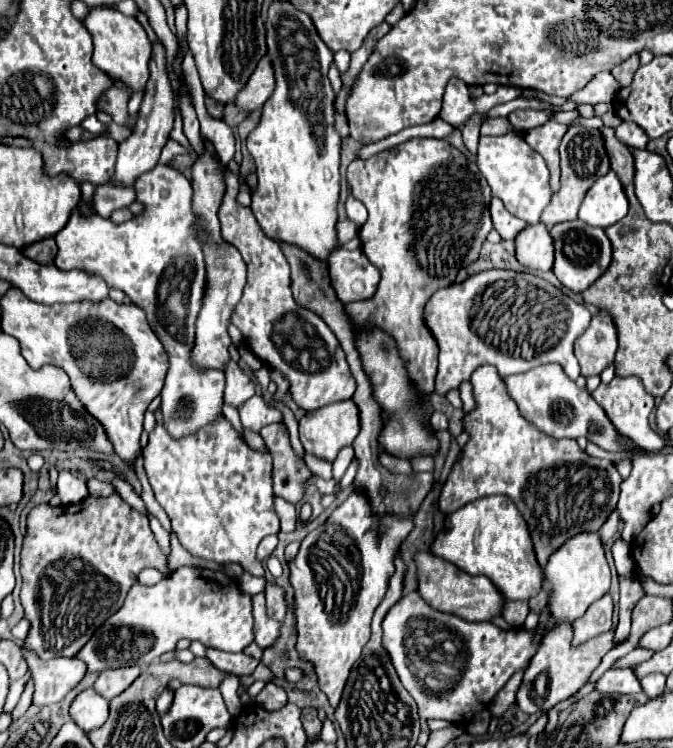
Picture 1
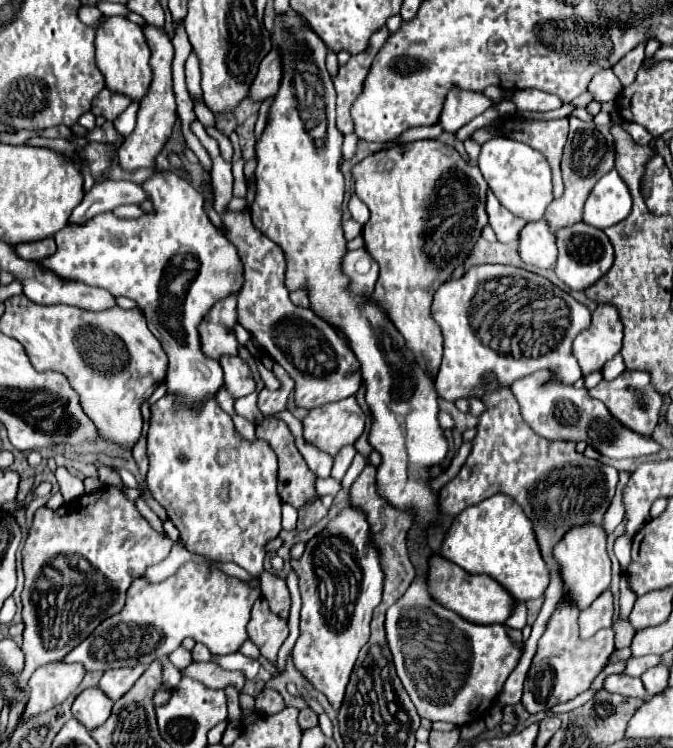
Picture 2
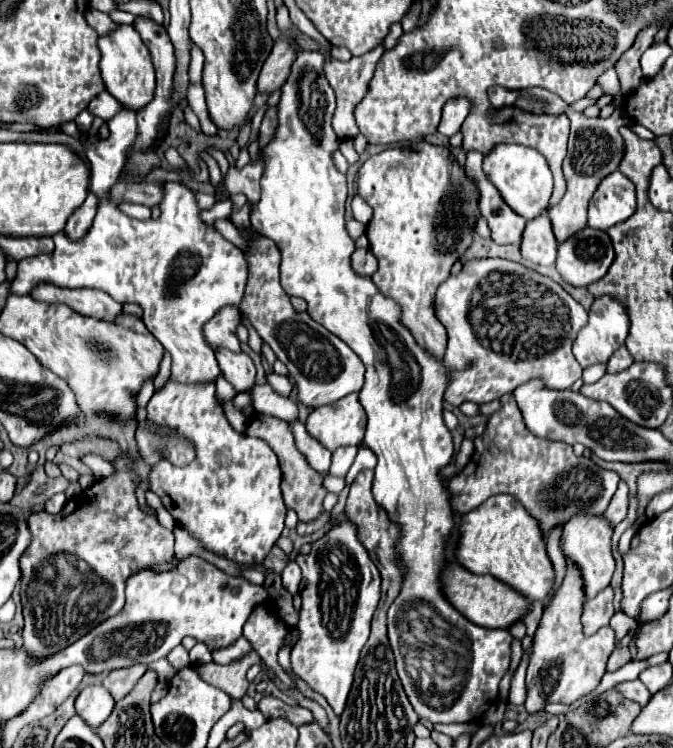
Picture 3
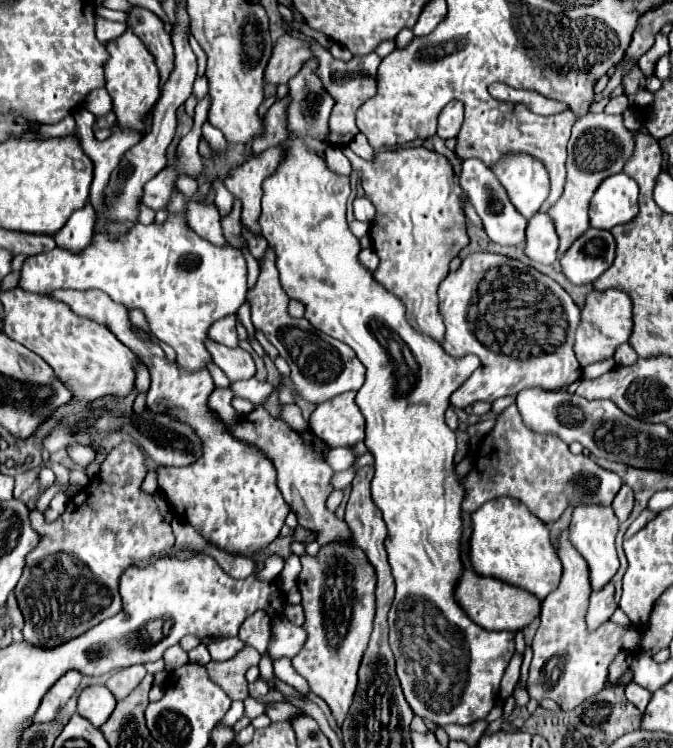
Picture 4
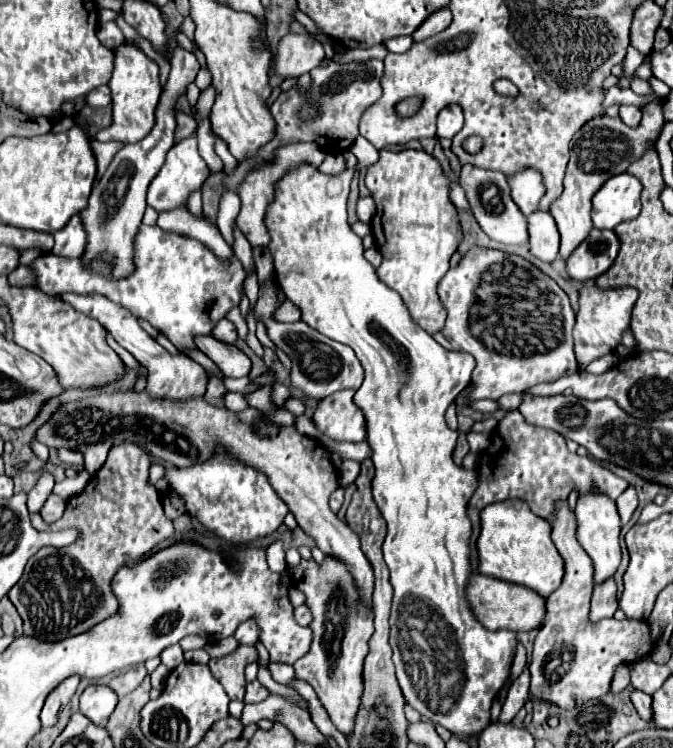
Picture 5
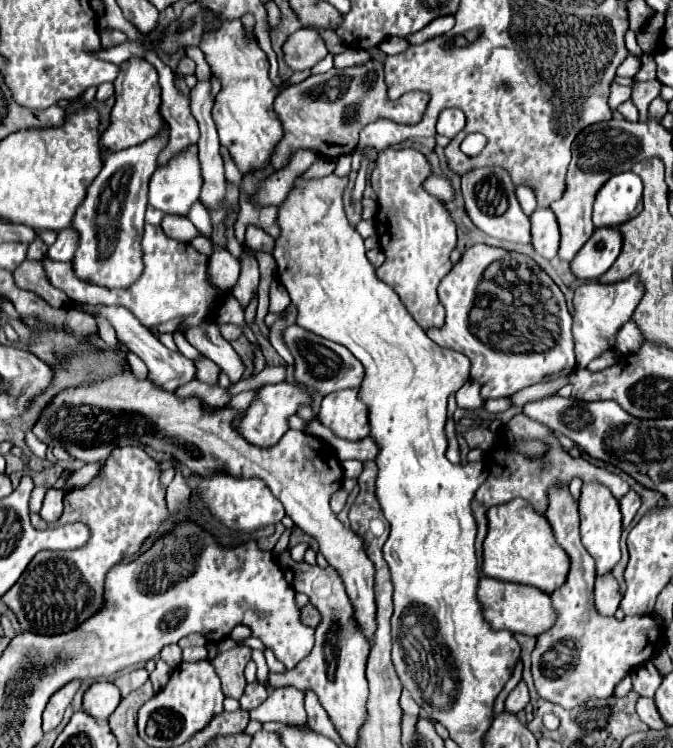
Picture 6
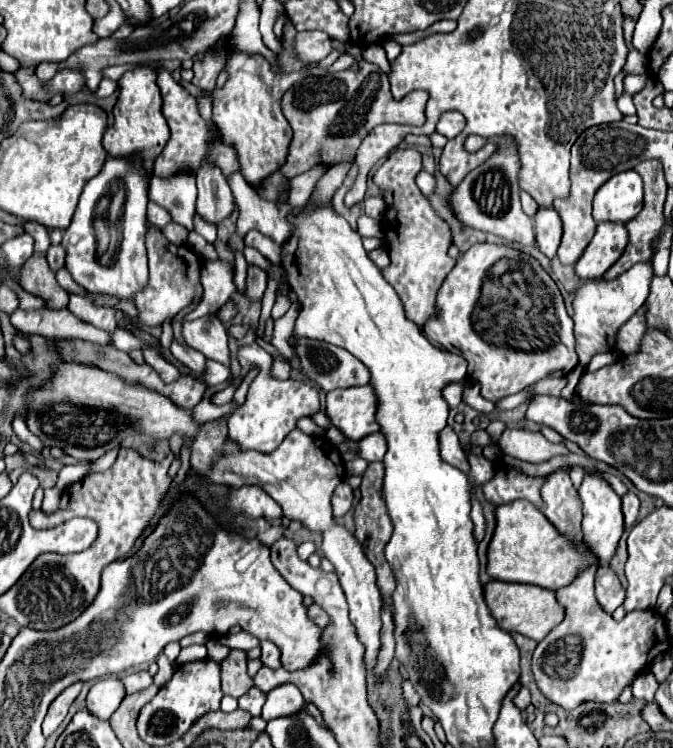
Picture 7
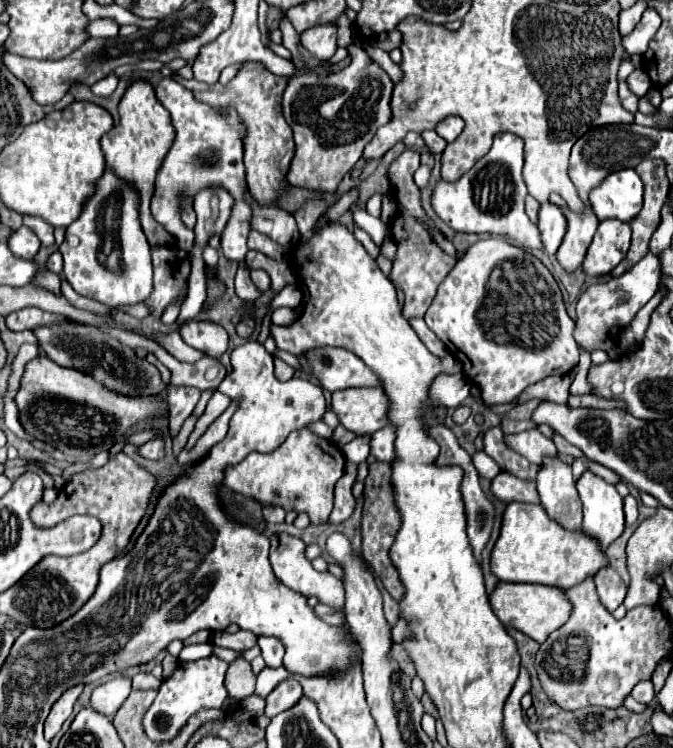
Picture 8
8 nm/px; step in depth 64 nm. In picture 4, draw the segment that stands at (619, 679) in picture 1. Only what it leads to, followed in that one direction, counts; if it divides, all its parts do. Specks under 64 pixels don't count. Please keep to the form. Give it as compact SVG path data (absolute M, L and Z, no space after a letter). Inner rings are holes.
M630 682L628 686L626 686L626 698L644 714L646 712L646 706L648 706L648 702L650 702L650 692L648 690L644 690L642 686L638 686L638 684L634 684L634 682Z

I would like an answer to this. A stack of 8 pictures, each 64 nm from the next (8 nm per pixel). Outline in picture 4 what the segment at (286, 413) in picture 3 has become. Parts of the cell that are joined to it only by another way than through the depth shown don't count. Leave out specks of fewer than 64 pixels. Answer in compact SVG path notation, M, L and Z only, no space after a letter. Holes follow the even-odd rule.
M256 378L252 380L238 380L238 382L230 382L230 390L240 396L240 398L246 398L250 400L256 408L262 406L262 402L266 400L266 396L272 392L272 384L268 382L258 382ZM282 406L282 420L290 424L296 432L310 432L310 426L302 418L302 412L298 406Z

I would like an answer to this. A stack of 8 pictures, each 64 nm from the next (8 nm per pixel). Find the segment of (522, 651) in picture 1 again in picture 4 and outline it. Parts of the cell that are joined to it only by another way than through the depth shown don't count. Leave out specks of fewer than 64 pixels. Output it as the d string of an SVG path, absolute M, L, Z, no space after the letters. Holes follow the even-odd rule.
M310 60L306 62L306 66L288 82L290 86L290 96L292 96L292 102L288 106L288 122L290 122L290 130L292 130L292 138L288 142L284 142L284 160L280 162L278 170L266 178L264 182L264 198L262 198L262 216L260 216L260 228L262 228L262 236L268 240L270 248L274 250L276 254L276 268L280 272L280 284L284 288L284 292L302 302L304 308L306 308L306 314L304 318L308 318L308 322L320 330L320 332L326 332L328 336L348 344L356 356L360 358L360 362L366 366L366 382L364 386L356 392L356 404L358 408L362 410L364 418L366 418L366 446L368 450L372 452L374 456L374 466L376 466L376 474L374 474L374 480L372 480L372 498L374 498L374 504L382 510L384 514L384 522L388 526L388 538L386 538L386 552L388 552L388 564L392 568L392 576L394 576L394 584L396 584L396 596L394 596L394 602L392 602L392 608L390 608L390 614L388 614L388 624L390 624L390 648L394 652L394 658L396 658L396 674L400 678L400 684L402 684L402 690L404 690L404 696L406 696L406 702L410 704L412 712L422 716L422 718L428 718L430 722L438 724L438 726L446 726L446 724L460 724L460 726L466 726L466 724L472 724L476 720L484 720L488 716L488 712L492 710L494 706L494 698L498 694L498 688L500 688L500 680L504 676L504 670L514 654L514 636L512 632L490 632L490 630L484 630L482 626L474 624L468 614L460 608L460 604L456 602L454 598L454 590L458 586L458 580L462 576L462 532L464 532L464 526L462 526L462 498L464 498L464 486L462 486L462 478L456 474L456 468L454 468L454 452L456 452L456 434L446 426L444 422L444 412L446 408L450 406L450 394L480 366L480 360L478 356L462 356L462 358L454 358L454 356L446 356L444 348L440 344L436 344L430 336L424 336L422 332L414 330L408 320L406 320L406 308L402 304L402 300L398 300L392 292L388 292L382 284L378 284L372 276L372 272L360 264L358 260L358 254L360 254L360 242L358 238L350 232L348 228L348 222L346 222L346 200L348 200L348 194L351 193L350 188L350 176L340 176L332 170L328 170L324 158L318 156L318 150L324 150L326 148L326 134L328 134L328 116L330 116L330 110L334 106L334 100L328 92L324 92L322 88L322 82L320 78L316 76L316 66L318 66L318 60Z

